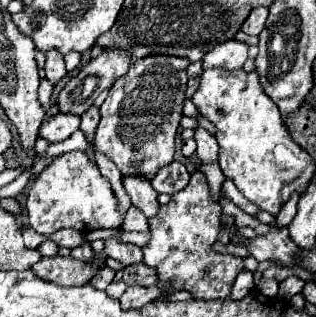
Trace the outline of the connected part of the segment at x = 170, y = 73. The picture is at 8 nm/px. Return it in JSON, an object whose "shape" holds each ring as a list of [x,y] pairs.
{"shape":[[[150,54],[136,60],[128,74],[120,78],[100,106],[100,124],[94,146],[104,152],[122,174],[140,174],[152,178],[156,170],[170,164],[174,158],[176,128],[182,118],[182,102],[186,92],[186,58]]]}

